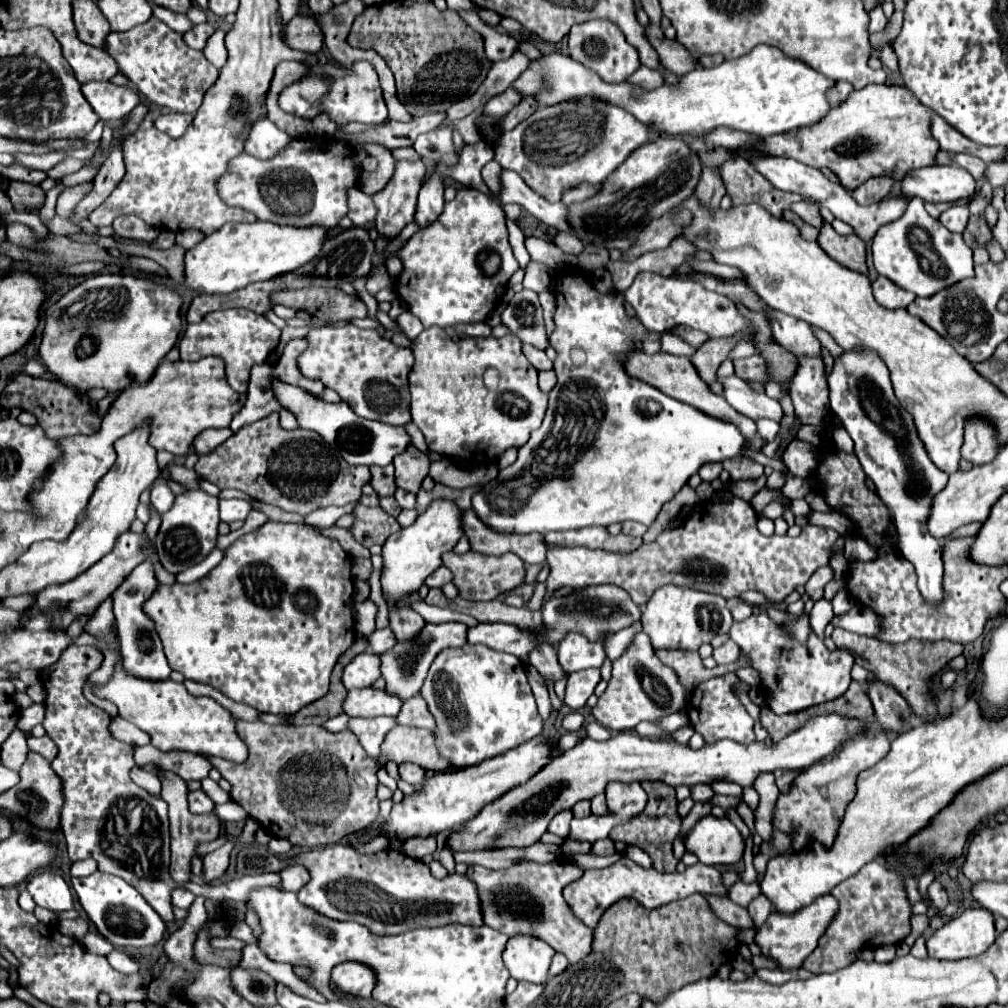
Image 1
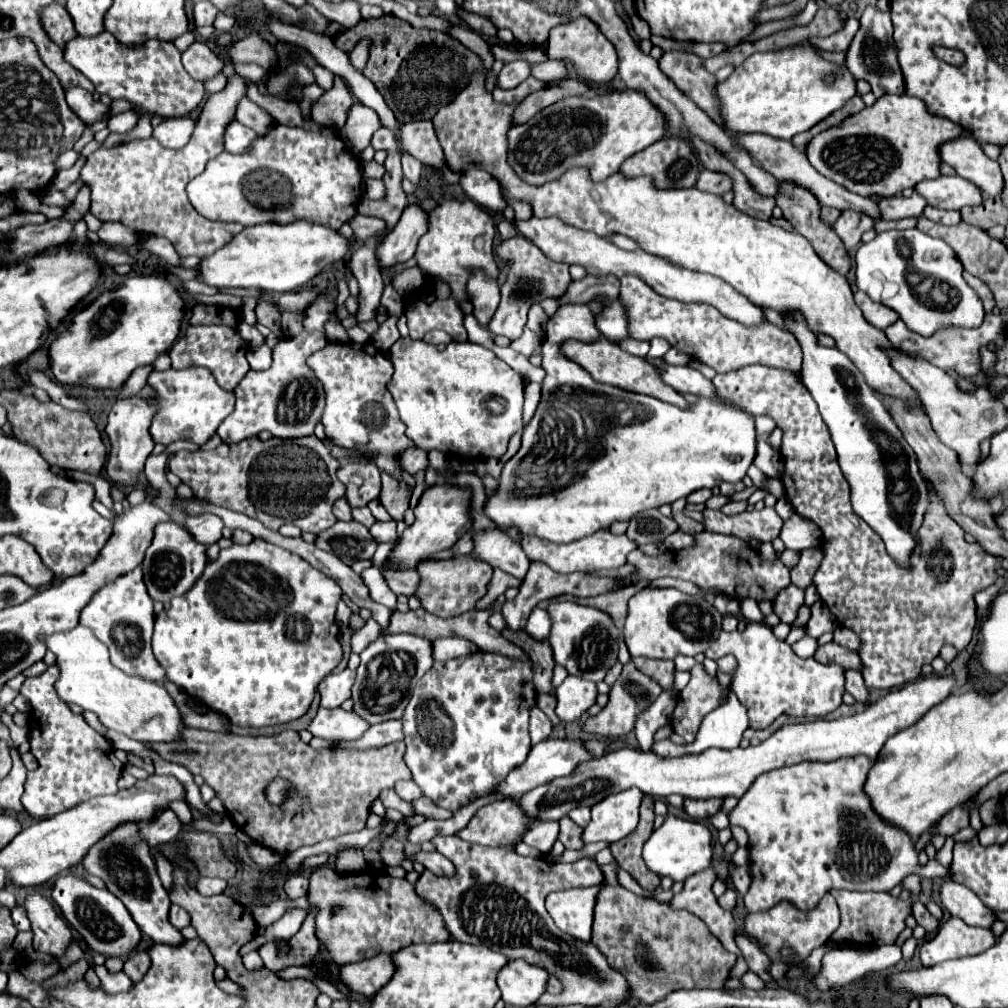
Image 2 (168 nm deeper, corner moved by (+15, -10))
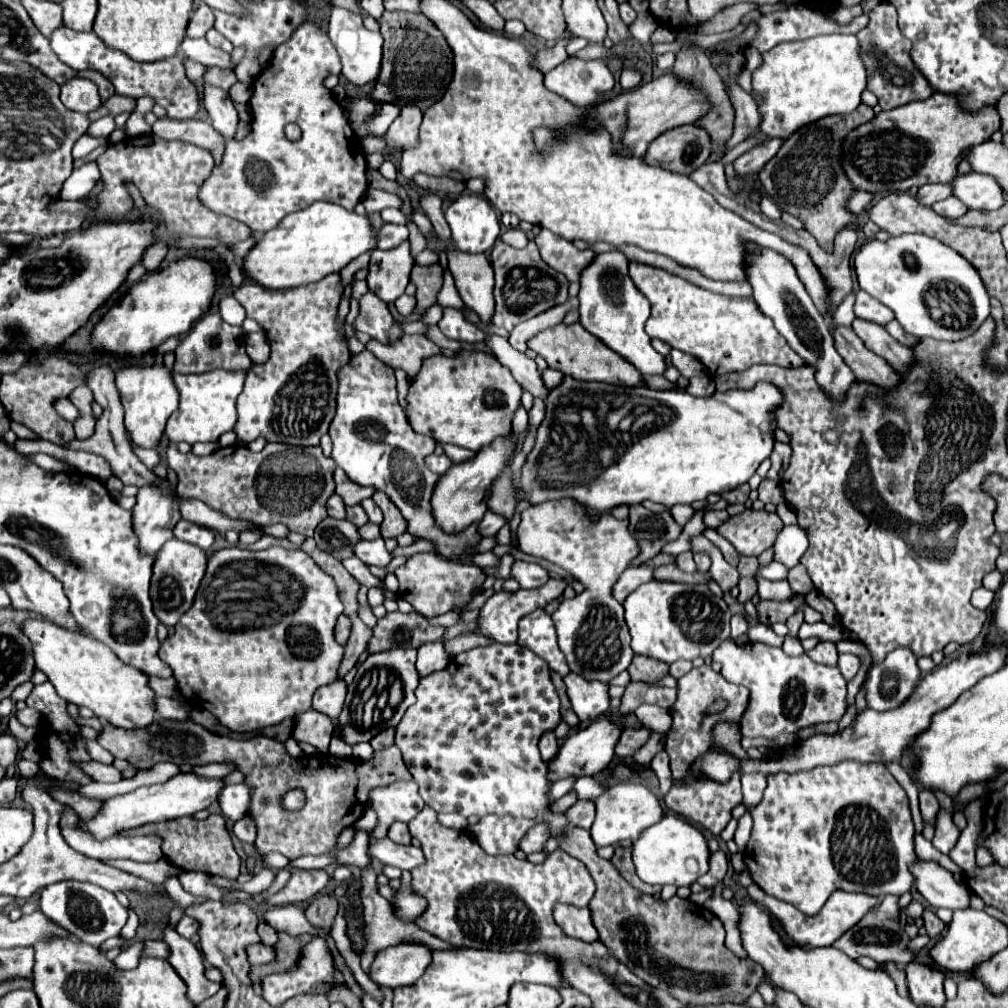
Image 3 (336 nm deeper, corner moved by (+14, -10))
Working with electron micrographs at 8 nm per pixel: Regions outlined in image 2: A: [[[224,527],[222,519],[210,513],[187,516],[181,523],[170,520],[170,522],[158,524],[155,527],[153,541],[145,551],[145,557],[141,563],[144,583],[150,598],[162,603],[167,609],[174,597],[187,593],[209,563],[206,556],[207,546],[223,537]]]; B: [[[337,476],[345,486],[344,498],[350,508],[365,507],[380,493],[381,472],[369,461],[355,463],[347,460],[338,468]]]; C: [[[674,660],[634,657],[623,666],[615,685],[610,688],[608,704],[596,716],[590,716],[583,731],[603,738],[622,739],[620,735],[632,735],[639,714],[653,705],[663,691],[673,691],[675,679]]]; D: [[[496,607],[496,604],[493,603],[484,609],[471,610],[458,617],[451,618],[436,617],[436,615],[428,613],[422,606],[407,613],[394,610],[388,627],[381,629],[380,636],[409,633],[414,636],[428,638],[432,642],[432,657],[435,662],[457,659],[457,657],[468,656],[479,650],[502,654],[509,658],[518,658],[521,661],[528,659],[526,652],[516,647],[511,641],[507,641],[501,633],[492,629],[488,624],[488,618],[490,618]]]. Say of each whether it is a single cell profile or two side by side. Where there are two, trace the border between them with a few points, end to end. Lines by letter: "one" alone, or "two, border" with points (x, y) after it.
A: two, border (181, 523), (195, 540), (206, 546)
B: one
C: two, border (631, 659), (639, 670), (649, 676), (663, 690)
D: two, border (431, 641), (439, 637), (459, 636), (471, 640), (479, 649)

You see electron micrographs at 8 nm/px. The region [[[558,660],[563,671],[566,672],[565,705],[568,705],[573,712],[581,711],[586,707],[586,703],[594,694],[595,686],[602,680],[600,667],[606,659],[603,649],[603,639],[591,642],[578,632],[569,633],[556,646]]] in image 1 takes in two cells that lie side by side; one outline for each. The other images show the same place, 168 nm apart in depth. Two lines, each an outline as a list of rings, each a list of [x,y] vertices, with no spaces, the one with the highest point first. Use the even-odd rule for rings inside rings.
[[[578,632],[564,636],[556,649],[561,668],[567,675],[582,669],[600,668],[606,659],[603,639],[591,642]]]
[[[599,668],[582,669],[582,671],[571,672],[566,678],[565,705],[573,712],[581,711],[594,694],[595,686],[602,680]]]

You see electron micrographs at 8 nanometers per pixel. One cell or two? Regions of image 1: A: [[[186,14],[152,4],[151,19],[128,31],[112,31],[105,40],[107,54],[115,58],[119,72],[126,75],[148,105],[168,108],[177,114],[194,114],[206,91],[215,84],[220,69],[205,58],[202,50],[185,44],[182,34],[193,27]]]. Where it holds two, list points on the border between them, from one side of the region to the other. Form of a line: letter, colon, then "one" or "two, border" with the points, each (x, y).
A: two, border (152, 16), (155, 16), (176, 32), (182, 33)

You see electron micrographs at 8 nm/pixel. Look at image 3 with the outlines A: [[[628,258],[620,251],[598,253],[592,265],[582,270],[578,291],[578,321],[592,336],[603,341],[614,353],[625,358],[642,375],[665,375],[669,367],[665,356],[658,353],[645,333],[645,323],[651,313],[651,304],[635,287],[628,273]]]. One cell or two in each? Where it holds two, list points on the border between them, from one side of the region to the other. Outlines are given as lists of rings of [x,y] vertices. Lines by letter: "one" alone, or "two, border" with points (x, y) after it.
A: one

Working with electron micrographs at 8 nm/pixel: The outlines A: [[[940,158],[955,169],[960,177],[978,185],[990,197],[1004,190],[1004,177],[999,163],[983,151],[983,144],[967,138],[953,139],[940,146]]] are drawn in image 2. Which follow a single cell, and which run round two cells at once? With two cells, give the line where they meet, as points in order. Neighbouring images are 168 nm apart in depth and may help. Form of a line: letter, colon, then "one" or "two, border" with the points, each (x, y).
A: one

